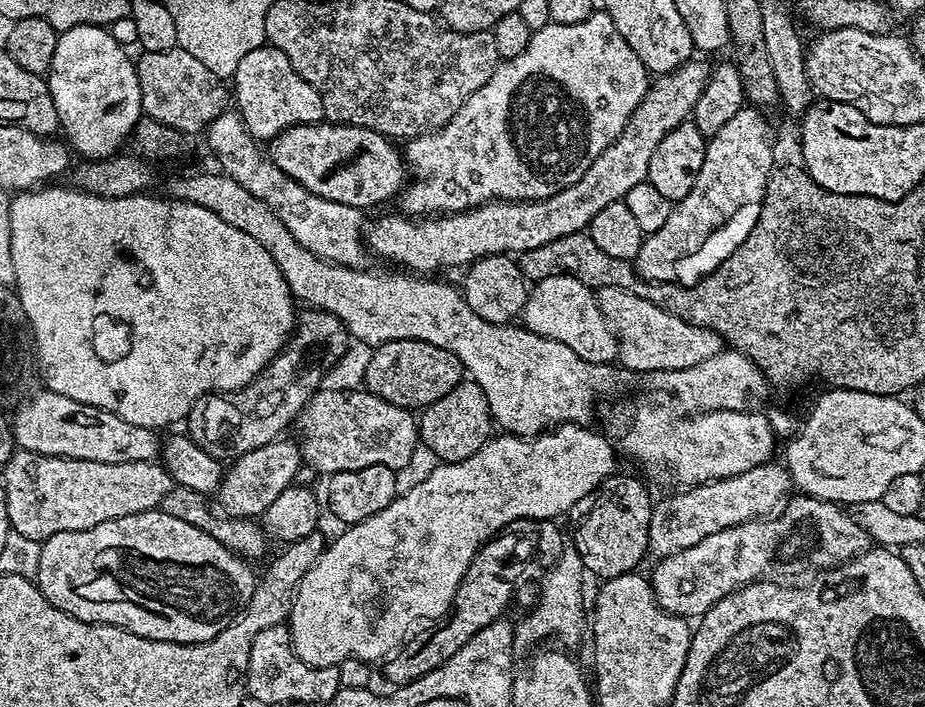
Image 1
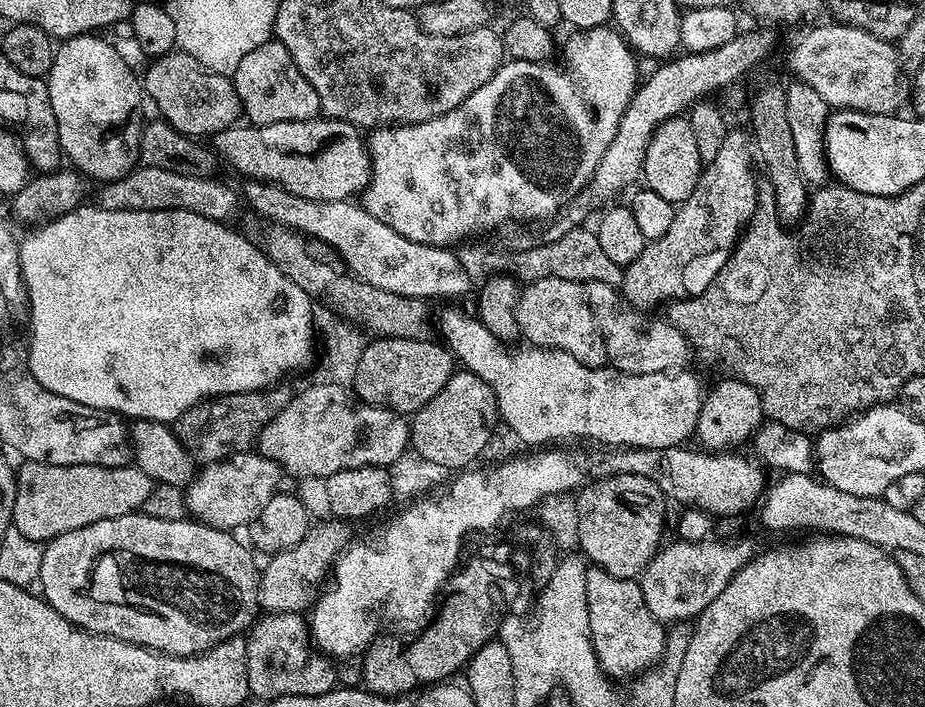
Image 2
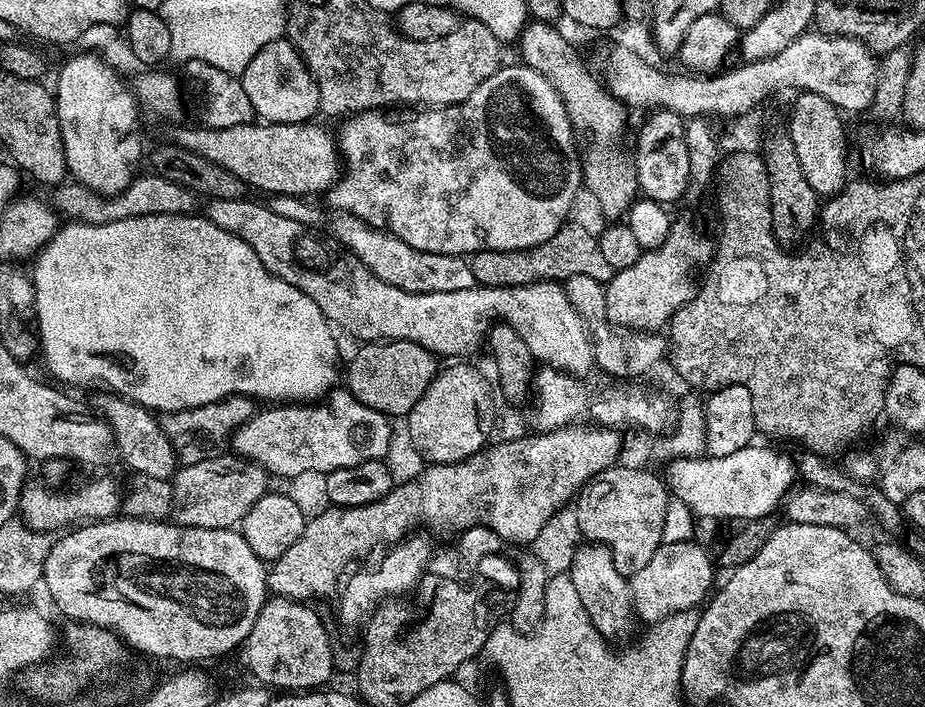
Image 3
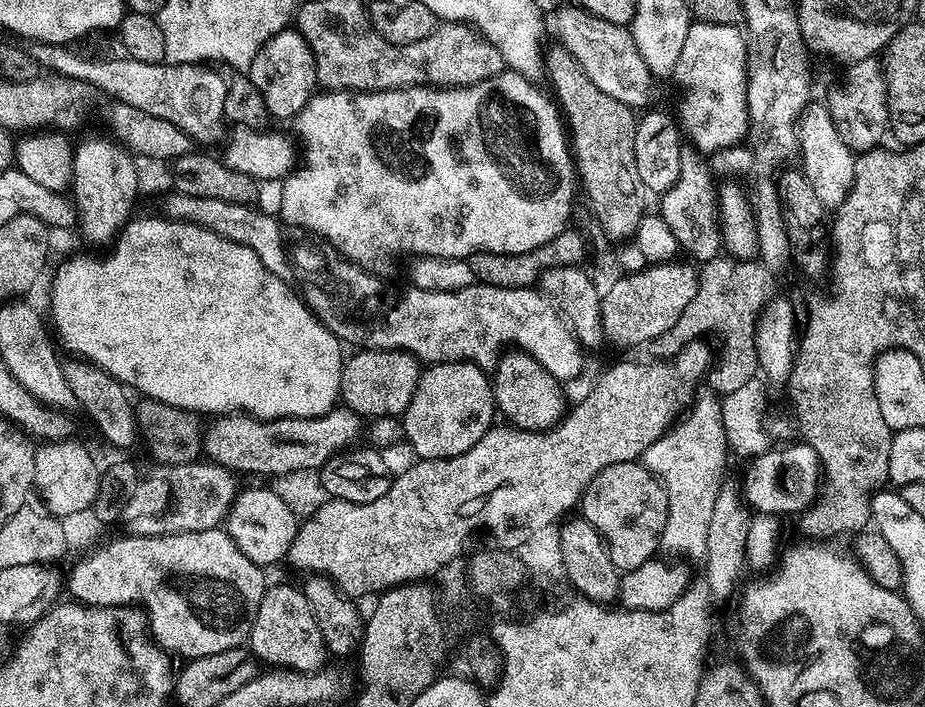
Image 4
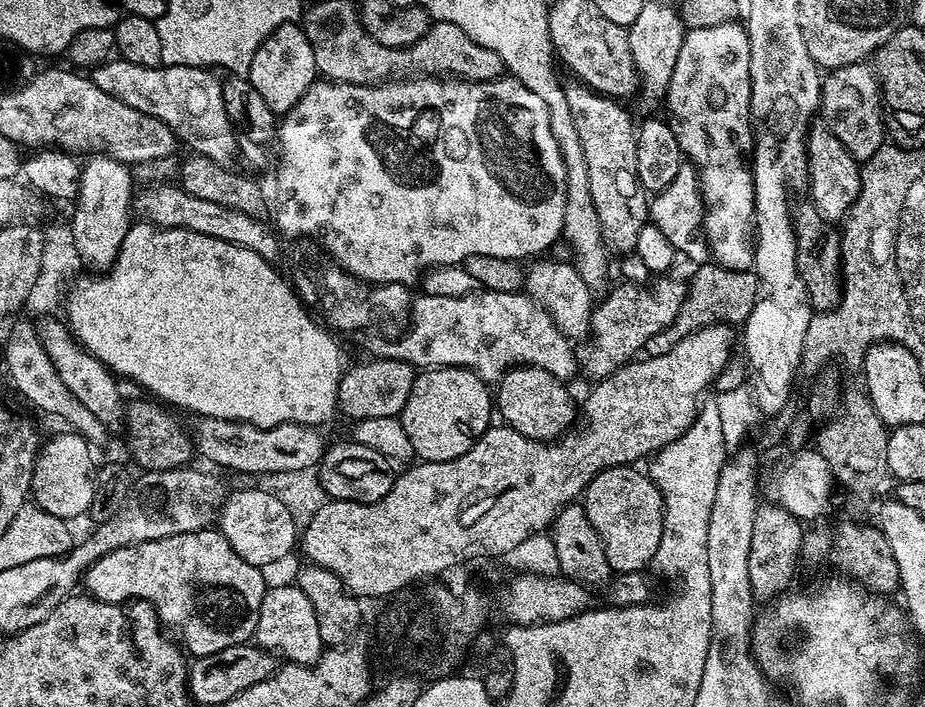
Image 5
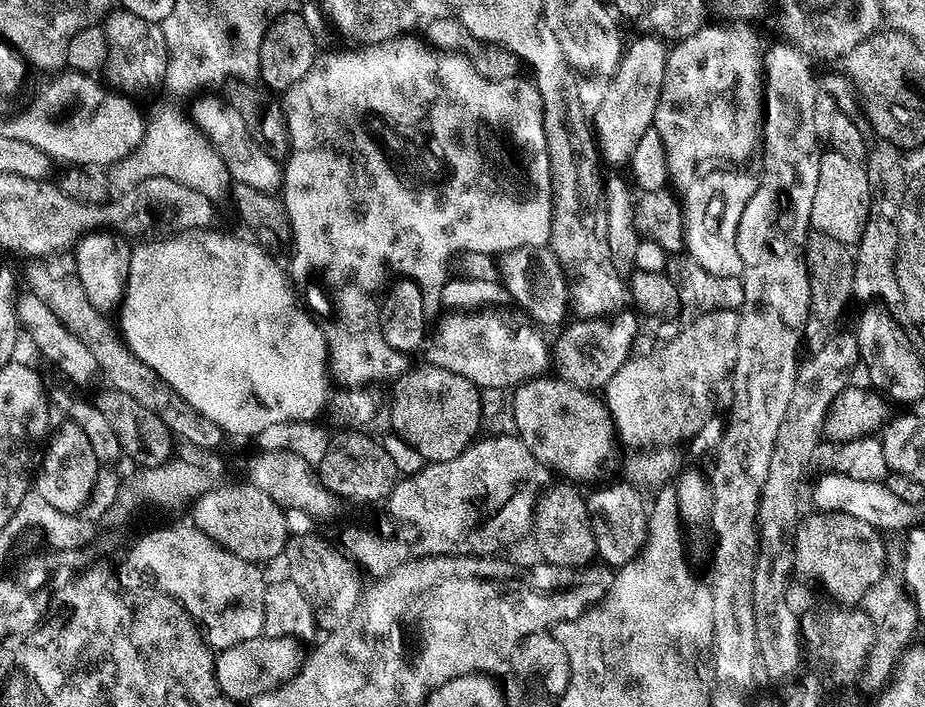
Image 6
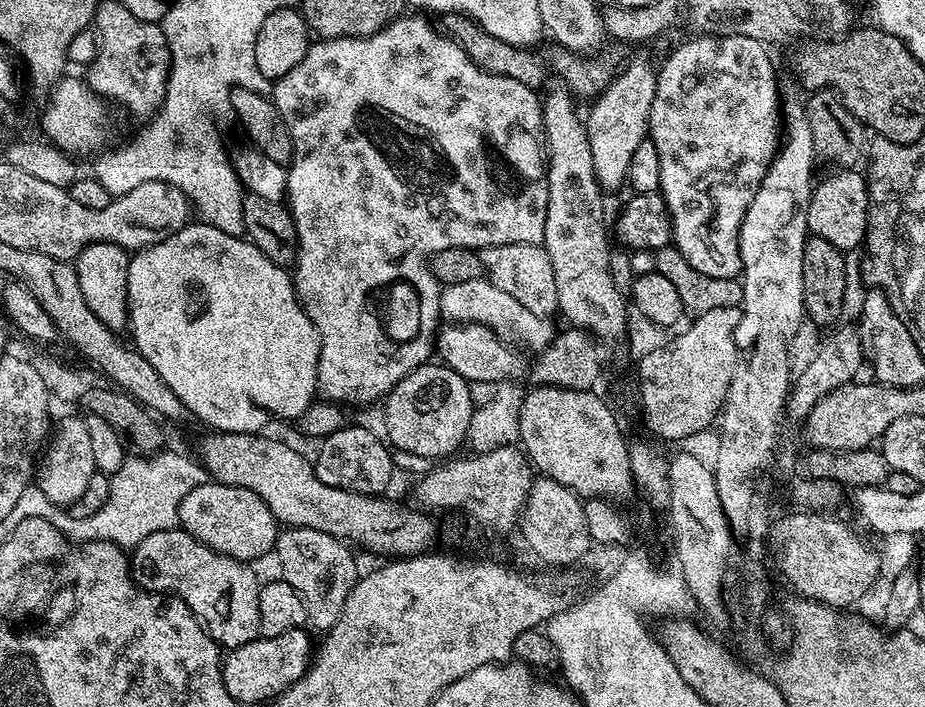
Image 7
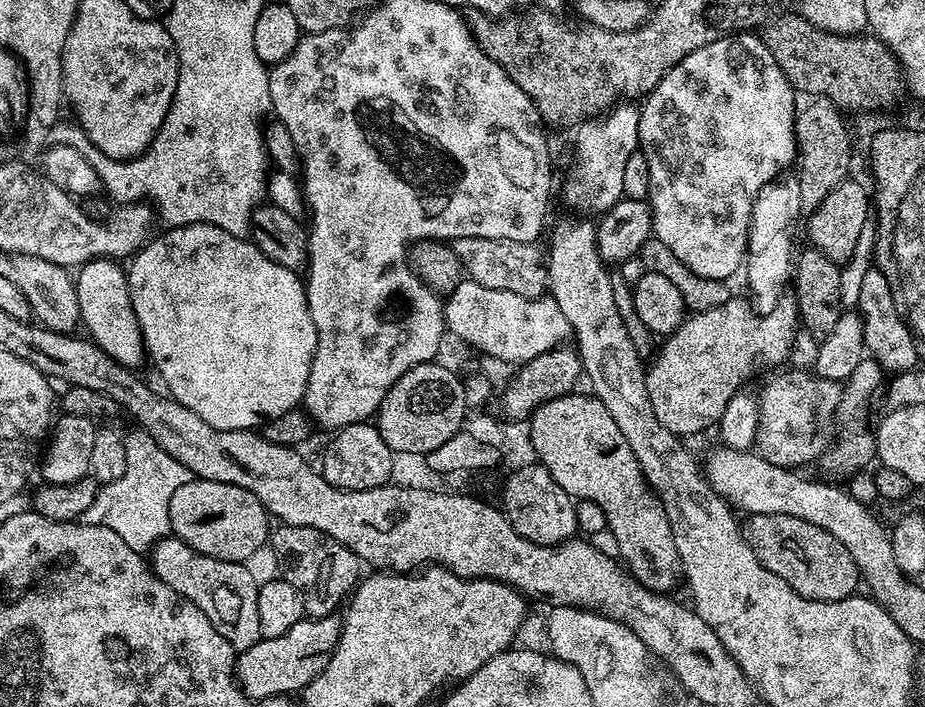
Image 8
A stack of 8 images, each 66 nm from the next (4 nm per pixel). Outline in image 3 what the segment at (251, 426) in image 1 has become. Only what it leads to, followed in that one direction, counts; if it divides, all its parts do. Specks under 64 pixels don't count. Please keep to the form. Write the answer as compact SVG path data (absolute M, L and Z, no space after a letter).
M227 396L215 404L203 404L193 408L183 408L177 412L166 412L159 417L160 429L176 451L176 459L181 465L193 464L217 455L220 448L229 443L232 435L257 412L257 405L250 396Z

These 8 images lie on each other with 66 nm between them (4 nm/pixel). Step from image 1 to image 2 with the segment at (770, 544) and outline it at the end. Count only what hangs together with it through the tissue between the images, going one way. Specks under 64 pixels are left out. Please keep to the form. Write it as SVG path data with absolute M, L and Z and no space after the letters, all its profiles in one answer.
M682 540L665 543L642 571L638 583L647 609L661 622L692 622L726 590L738 570L754 558L748 540Z

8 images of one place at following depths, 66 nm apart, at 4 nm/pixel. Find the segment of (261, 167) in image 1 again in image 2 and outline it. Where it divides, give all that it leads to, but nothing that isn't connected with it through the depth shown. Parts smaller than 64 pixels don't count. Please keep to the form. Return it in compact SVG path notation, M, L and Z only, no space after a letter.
M249 179L245 184L248 184L244 192L242 188L245 205L249 204L258 215L265 216L272 224L292 228L309 241L321 240L344 259L343 267L364 284L386 290L390 294L409 296L412 300L425 302L456 302L459 296L473 291L472 276L468 273L467 266L452 253L455 251L451 247L435 248L402 238L402 234L390 230L386 222L378 222L378 218L371 216L364 209L363 203L298 198L298 194L290 194L290 190L280 184L270 184L266 180Z

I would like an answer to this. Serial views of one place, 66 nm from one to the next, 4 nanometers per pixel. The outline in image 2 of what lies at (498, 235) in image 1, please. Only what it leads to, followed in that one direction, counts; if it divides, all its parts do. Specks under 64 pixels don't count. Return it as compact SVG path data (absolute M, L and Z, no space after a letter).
M738 34L730 38L722 46L705 52L688 52L684 56L668 58L661 68L641 83L632 96L632 101L622 114L622 122L618 122L618 130L614 134L614 142L606 146L606 154L598 162L594 174L586 182L586 186L570 202L560 207L559 212L547 221L543 242L554 242L562 238L562 234L570 234L570 230L585 227L592 215L595 217L623 188L631 189L635 180L641 179L646 158L646 146L650 146L650 138L654 138L654 130L662 126L670 118L687 113L697 100L705 94L716 94L719 88L740 80L750 68L762 63L772 52L772 40L768 36L744 36Z

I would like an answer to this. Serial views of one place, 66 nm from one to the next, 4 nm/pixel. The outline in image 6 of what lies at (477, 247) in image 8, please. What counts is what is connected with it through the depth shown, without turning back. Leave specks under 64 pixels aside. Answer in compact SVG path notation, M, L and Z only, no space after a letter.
M551 247L519 248L503 253L498 260L498 272L502 277L503 291L507 295L509 292L516 299L517 306L525 308L533 316L529 317L537 325L543 326L545 329L556 327L559 329L569 319L568 277L564 275L562 266L556 255L552 253Z

